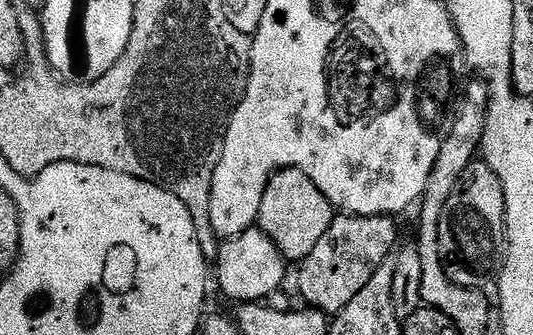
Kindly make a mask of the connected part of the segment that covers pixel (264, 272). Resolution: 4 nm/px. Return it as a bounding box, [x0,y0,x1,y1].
[218,228,288,302]

